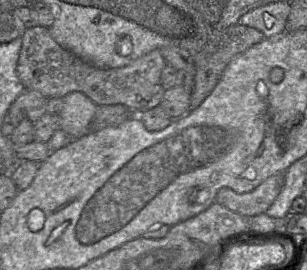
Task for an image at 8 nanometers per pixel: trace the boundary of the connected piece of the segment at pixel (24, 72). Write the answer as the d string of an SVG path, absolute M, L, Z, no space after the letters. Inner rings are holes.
M35 26L25 30L22 35L17 75L25 89L37 91L48 99L81 92L97 106L120 104L139 115L160 106L165 93L160 78L166 65L160 49L155 49L124 67L96 68L61 47L52 38L49 28Z

